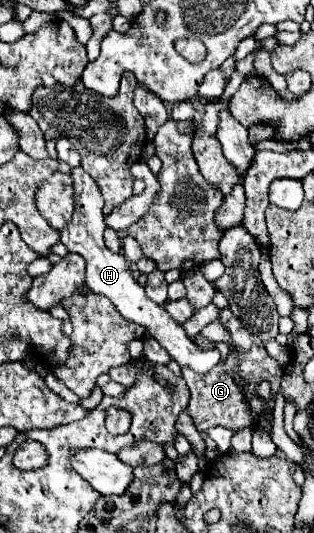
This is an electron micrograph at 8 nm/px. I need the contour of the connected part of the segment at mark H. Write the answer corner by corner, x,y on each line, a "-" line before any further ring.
82,166
72,170
72,178
74,178
74,188
76,188
76,194
74,194
76,208
74,208
72,220
60,230
60,234
62,234
60,242
68,250
84,256
84,260
88,264
88,268
86,268
86,290
92,292
92,294
110,298
112,304
118,308
118,312
126,320
144,326
146,328
146,336
154,338
178,364
188,366
194,372
206,374
212,366
216,366
220,362
220,352
218,350
208,350
208,352
198,350
192,344
192,340
186,336
184,328
164,310
164,306
158,306
156,302
152,302
146,296
144,288
134,280
130,264
126,262
126,258
122,254
112,254
112,252
108,252
108,248
104,248
102,234
106,230
106,224
104,224
104,214
102,214
104,200
100,196
100,190
98,190
96,182
92,180
92,176
84,172

